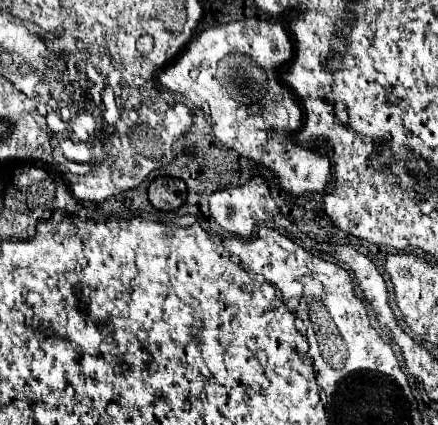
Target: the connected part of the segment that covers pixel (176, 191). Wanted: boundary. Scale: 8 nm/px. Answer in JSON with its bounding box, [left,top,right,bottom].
[149,176,187,210]

